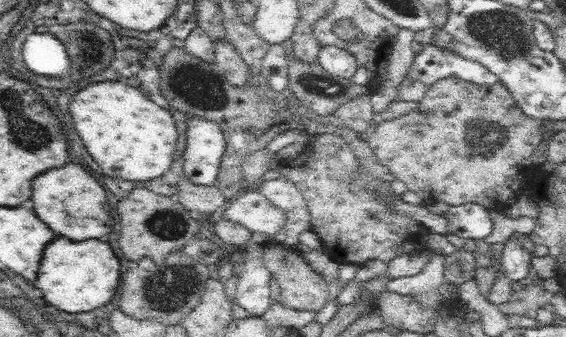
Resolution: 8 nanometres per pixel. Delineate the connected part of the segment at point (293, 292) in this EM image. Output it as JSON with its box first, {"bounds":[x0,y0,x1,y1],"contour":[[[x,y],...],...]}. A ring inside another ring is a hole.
{"bounds":[264,247,331,311],"contour":[[[269,247],[264,254],[265,267],[275,272],[275,278],[279,286],[279,299],[289,309],[317,311],[323,309],[331,301],[330,285],[296,253],[291,250],[277,250]]]}

